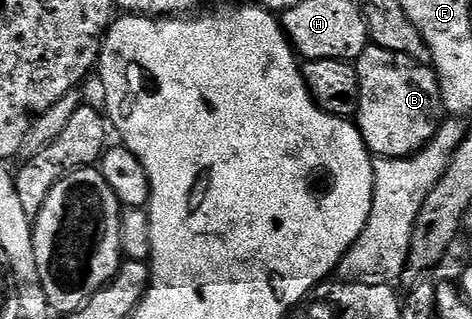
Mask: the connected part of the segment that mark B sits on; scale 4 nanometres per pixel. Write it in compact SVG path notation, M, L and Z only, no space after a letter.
M375 45L369 46L368 50L355 60L355 64L360 82L360 100L354 122L369 151L381 159L404 159L421 151L435 137L442 122L440 82L436 80L435 70L431 66L415 63L402 53L383 51Z

